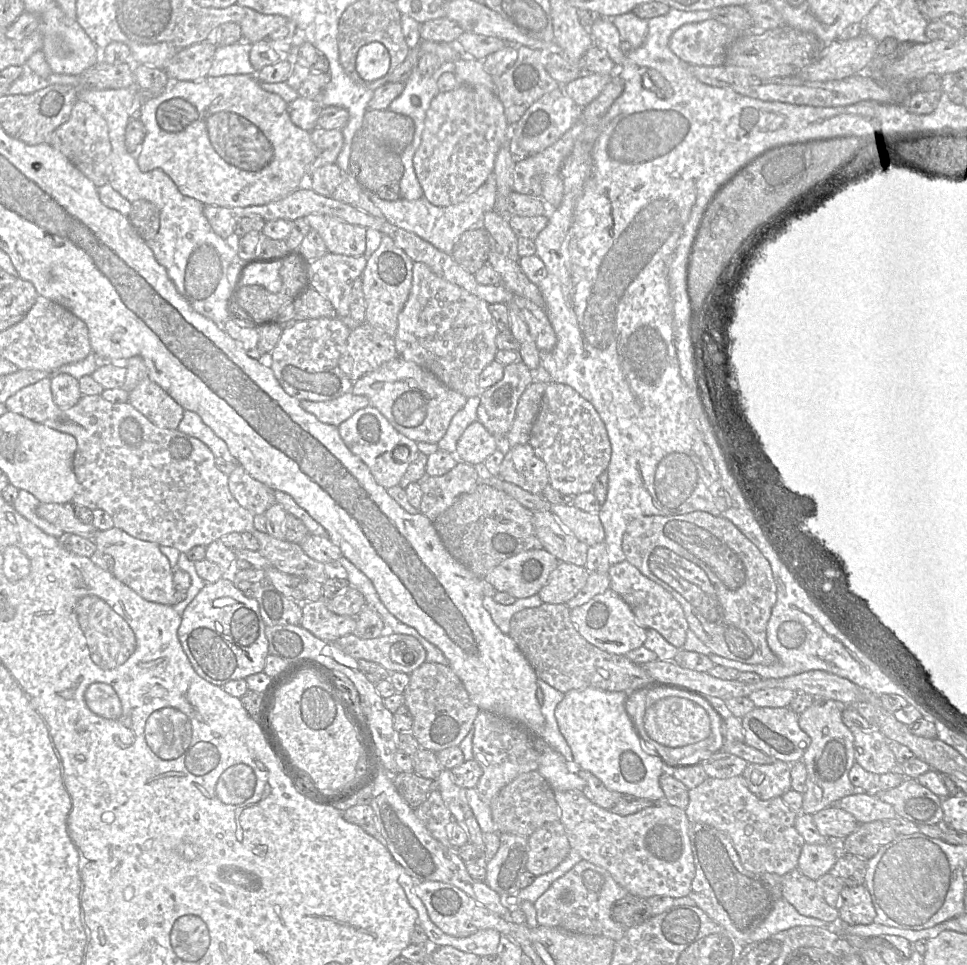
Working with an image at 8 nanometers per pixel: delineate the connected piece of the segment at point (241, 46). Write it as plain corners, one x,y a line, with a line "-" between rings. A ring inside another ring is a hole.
243,40
233,45
217,47
207,76
256,76
257,72
252,67
249,59
251,45
252,44

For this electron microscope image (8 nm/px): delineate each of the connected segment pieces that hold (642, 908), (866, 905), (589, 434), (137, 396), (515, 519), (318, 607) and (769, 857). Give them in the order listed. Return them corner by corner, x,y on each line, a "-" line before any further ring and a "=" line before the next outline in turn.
628,894
614,903
611,917
627,930
646,922
652,914
647,899
=
844,886
838,905
839,922
849,925
867,925
874,922
876,910
866,886
=
550,382
545,389
528,443
546,464
549,485
569,495
592,491
611,458
608,433
598,412
577,391
563,383
=
147,376
128,394
128,402
154,425
177,429
184,409
=
484,481
459,496
433,521
433,526
450,554
481,578
521,552
543,548
536,534
534,512
=
323,599
302,603
301,611
300,625
315,637
327,642
351,634
356,627
356,617
337,615
329,611
=
742,775
730,778
708,777
688,792
689,804
685,813
690,823
705,823
728,835
743,867
752,873
772,873
783,876
797,869
801,850
806,843
798,833
795,821
798,813
789,808
782,797
761,800
753,794

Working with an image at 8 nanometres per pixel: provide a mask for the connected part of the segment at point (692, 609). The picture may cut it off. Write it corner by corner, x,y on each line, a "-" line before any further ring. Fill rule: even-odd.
702,511
677,516
639,517
629,522
623,535
622,546
628,562
635,566
644,576
663,587
678,601
688,622
688,628
712,651
712,654
744,664
770,666
778,662
778,658
771,651
766,640
767,624
776,602
776,584
770,564
759,549
729,520

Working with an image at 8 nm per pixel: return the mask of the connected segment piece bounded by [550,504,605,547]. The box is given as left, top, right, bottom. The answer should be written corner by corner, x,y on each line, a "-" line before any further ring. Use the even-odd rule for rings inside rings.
552,504
550,511
569,532
589,547
605,542
604,527
597,513
583,511
573,504

